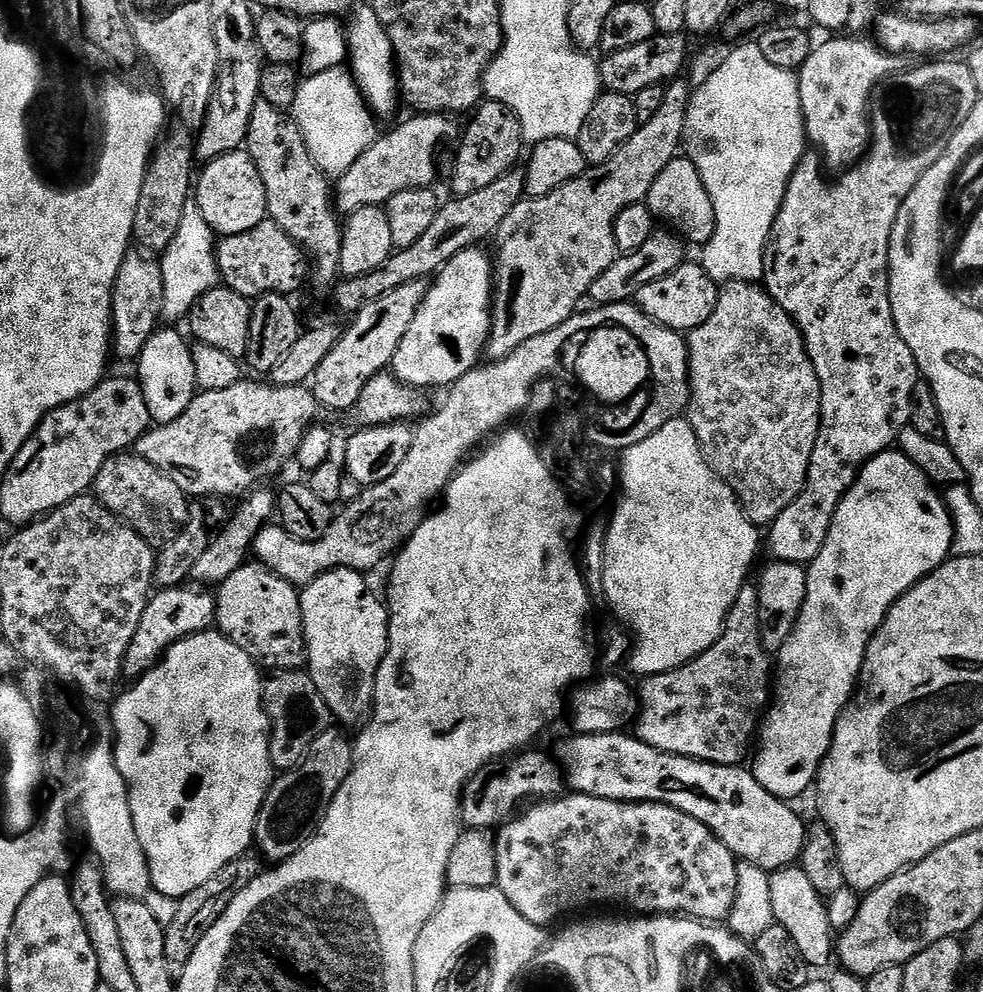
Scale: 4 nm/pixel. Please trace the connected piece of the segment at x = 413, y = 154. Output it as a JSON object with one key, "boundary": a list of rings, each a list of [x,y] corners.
{"boundary":[[[438,112],[412,114],[393,132],[377,135],[376,141],[358,157],[358,162],[346,170],[334,184],[334,199],[337,213],[347,218],[366,206],[379,208],[387,205],[394,194],[402,190],[431,188],[436,180],[436,155],[443,144],[448,144],[461,135],[461,125],[456,125],[451,115]]]}

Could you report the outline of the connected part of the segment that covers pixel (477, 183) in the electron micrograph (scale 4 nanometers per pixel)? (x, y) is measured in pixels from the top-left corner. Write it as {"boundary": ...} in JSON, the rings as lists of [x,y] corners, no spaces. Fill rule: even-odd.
{"boundary":[[[485,99],[471,113],[470,119],[472,121],[469,122],[468,128],[466,124],[458,140],[461,148],[456,152],[456,165],[452,168],[452,196],[474,194],[490,186],[490,182],[498,182],[498,178],[502,178],[519,165],[516,164],[519,160],[521,163],[522,153],[526,148],[524,135],[520,132],[520,119],[505,104]]]}

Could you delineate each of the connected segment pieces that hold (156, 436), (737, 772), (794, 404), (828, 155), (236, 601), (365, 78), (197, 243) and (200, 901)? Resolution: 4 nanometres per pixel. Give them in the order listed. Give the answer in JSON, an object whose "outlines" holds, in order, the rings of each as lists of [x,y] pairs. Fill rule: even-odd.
{"outlines":[[[[241,378],[237,384],[230,386],[226,390],[210,390],[209,392],[201,391],[196,395],[195,398],[190,402],[190,406],[186,406],[186,410],[178,418],[174,418],[174,422],[163,426],[152,426],[149,427],[148,431],[145,432],[143,438],[137,442],[134,452],[135,455],[141,456],[146,462],[150,462],[150,466],[154,466],[158,470],[162,470],[170,477],[174,482],[178,482],[178,486],[182,491],[187,492],[189,497],[192,498],[203,498],[205,496],[218,496],[221,498],[229,498],[228,496],[236,496],[235,498],[243,497],[245,494],[253,491],[263,480],[268,480],[280,467],[283,466],[287,460],[291,461],[295,457],[298,446],[300,445],[300,437],[308,431],[309,428],[313,427],[316,415],[322,412],[316,399],[313,398],[311,391],[307,387],[301,386],[295,388],[294,386],[278,386],[271,382],[265,382],[263,379],[252,378],[256,380],[248,380],[248,378]]],[[[627,731],[589,736],[572,734],[569,740],[561,742],[560,749],[555,749],[554,755],[560,761],[567,787],[573,793],[627,804],[665,804],[674,810],[682,810],[682,814],[690,814],[690,818],[698,818],[698,822],[706,825],[736,855],[737,861],[758,866],[766,873],[793,867],[804,852],[806,824],[800,821],[791,803],[770,794],[770,790],[763,788],[747,767],[711,764],[666,754],[662,750],[654,750],[654,746],[646,746],[646,742]]],[[[731,280],[719,289],[714,314],[710,314],[710,318],[706,318],[702,326],[687,333],[686,339],[692,383],[692,401],[688,403],[686,419],[692,425],[706,462],[731,486],[733,494],[744,508],[744,513],[750,518],[750,522],[757,526],[771,526],[778,518],[778,514],[782,514],[782,510],[786,510],[790,502],[800,497],[804,483],[808,480],[810,454],[814,454],[814,446],[820,433],[820,383],[818,374],[814,370],[814,362],[810,362],[808,357],[808,345],[804,342],[804,335],[800,333],[800,327],[792,321],[790,314],[786,314],[786,310],[782,310],[782,306],[778,306],[778,302],[774,302],[772,295],[759,283],[747,284]]],[[[843,36],[828,38],[832,40],[826,41],[825,44],[817,43],[810,58],[806,58],[806,62],[798,69],[807,143],[819,153],[829,169],[832,167],[836,168],[835,170],[847,170],[864,159],[872,139],[870,109],[874,93],[879,85],[895,76],[902,68],[901,57],[885,52],[875,39],[859,40],[856,36]]],[[[246,562],[226,582],[215,589],[216,597],[216,628],[232,640],[257,665],[268,670],[300,670],[306,664],[306,649],[304,646],[304,623],[302,622],[302,606],[297,585],[289,580],[283,580],[277,572],[271,572],[265,564]]],[[[361,6],[353,14],[352,21],[347,21],[346,31],[350,71],[356,85],[360,87],[361,94],[368,101],[368,107],[377,117],[390,115],[395,110],[396,103],[401,103],[402,89],[398,79],[396,52],[392,49],[392,43],[382,22],[378,22],[378,14],[374,14],[370,7]]],[[[189,198],[182,214],[182,223],[178,225],[178,234],[174,234],[174,242],[159,257],[158,263],[162,270],[162,317],[165,321],[183,321],[192,311],[194,302],[202,298],[202,294],[221,283],[220,271],[216,265],[217,237],[212,228],[202,218],[195,199]]],[[[246,851],[238,858],[234,858],[234,862],[222,866],[222,870],[218,870],[218,874],[214,874],[214,878],[210,878],[210,882],[198,886],[198,890],[190,890],[190,894],[175,901],[173,908],[176,909],[172,912],[172,921],[167,921],[164,929],[166,962],[171,972],[174,974],[183,972],[186,962],[190,962],[190,954],[194,954],[198,942],[202,942],[202,938],[208,933],[210,926],[214,926],[214,922],[218,922],[218,918],[222,918],[226,906],[230,906],[230,902],[234,902],[236,895],[252,879],[260,875],[261,871],[262,857],[259,851]]]]}

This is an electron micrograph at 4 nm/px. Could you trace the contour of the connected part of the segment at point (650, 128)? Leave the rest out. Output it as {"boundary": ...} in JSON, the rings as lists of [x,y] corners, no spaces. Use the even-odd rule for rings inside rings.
{"boundary":[[[677,78],[664,88],[662,107],[650,118],[650,122],[641,124],[635,134],[610,158],[601,164],[585,167],[584,172],[566,186],[554,190],[554,194],[525,198],[510,210],[506,222],[496,232],[494,245],[494,295],[492,298],[492,329],[488,335],[486,356],[488,360],[501,360],[506,354],[514,354],[522,342],[546,330],[562,326],[569,318],[576,315],[581,307],[580,299],[588,296],[590,286],[606,274],[606,270],[618,255],[614,226],[618,214],[628,206],[645,203],[650,188],[657,181],[662,170],[679,157],[684,144],[686,114],[692,101],[693,85],[688,85],[684,78]]]}

